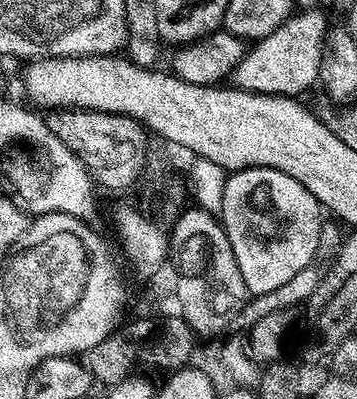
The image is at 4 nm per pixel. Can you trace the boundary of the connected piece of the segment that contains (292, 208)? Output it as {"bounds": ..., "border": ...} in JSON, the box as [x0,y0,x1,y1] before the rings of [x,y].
{"bounds":[220,169,324,294],"border":[[[240,169],[231,172],[224,187],[220,222],[239,264],[247,294],[276,291],[292,275],[304,271],[318,255],[324,210],[318,200],[292,175],[275,169]]]}

